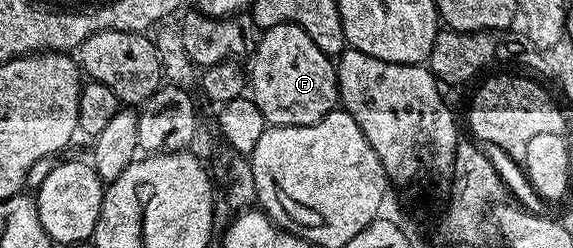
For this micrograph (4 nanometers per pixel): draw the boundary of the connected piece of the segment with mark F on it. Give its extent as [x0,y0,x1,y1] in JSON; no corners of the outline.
[248,24,339,126]

